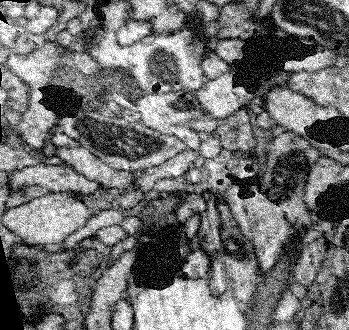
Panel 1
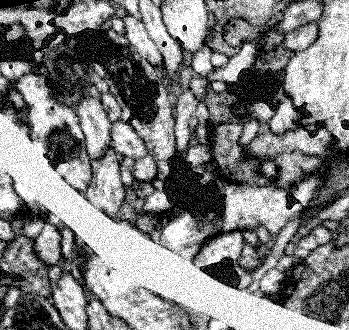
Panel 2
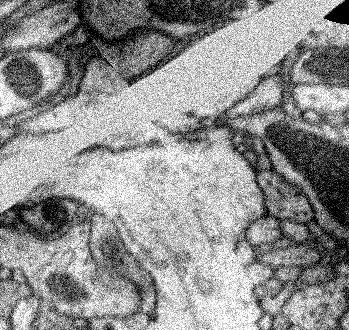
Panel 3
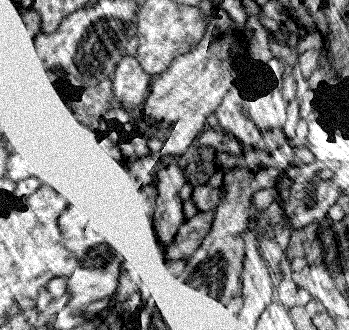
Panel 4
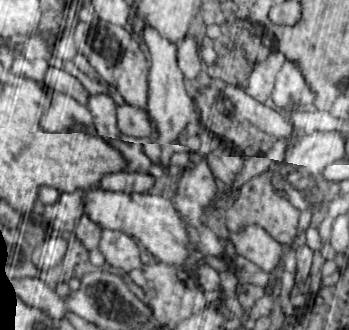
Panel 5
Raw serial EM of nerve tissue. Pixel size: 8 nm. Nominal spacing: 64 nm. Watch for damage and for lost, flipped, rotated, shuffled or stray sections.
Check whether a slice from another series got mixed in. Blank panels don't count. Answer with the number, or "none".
3

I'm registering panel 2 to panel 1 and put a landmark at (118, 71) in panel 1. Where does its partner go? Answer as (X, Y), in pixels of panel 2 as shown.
(49, 98)

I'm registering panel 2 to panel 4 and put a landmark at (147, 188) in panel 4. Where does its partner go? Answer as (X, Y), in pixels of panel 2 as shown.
(87, 189)

